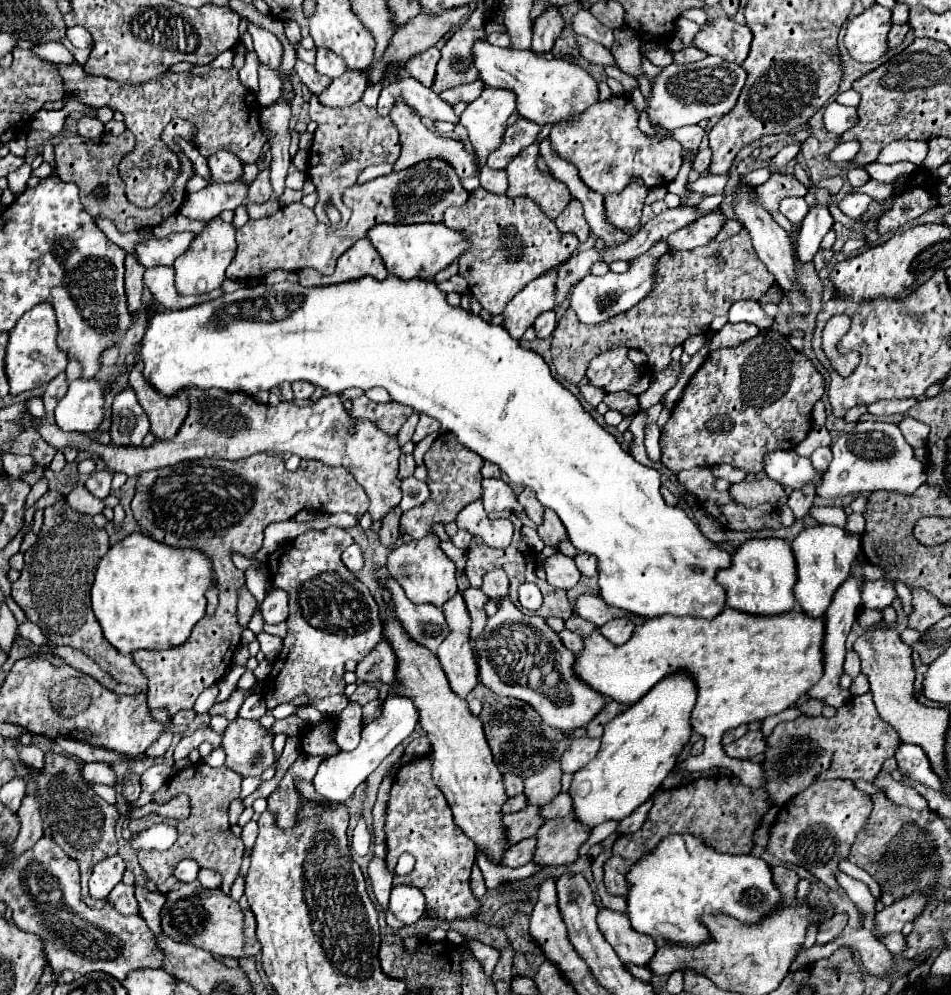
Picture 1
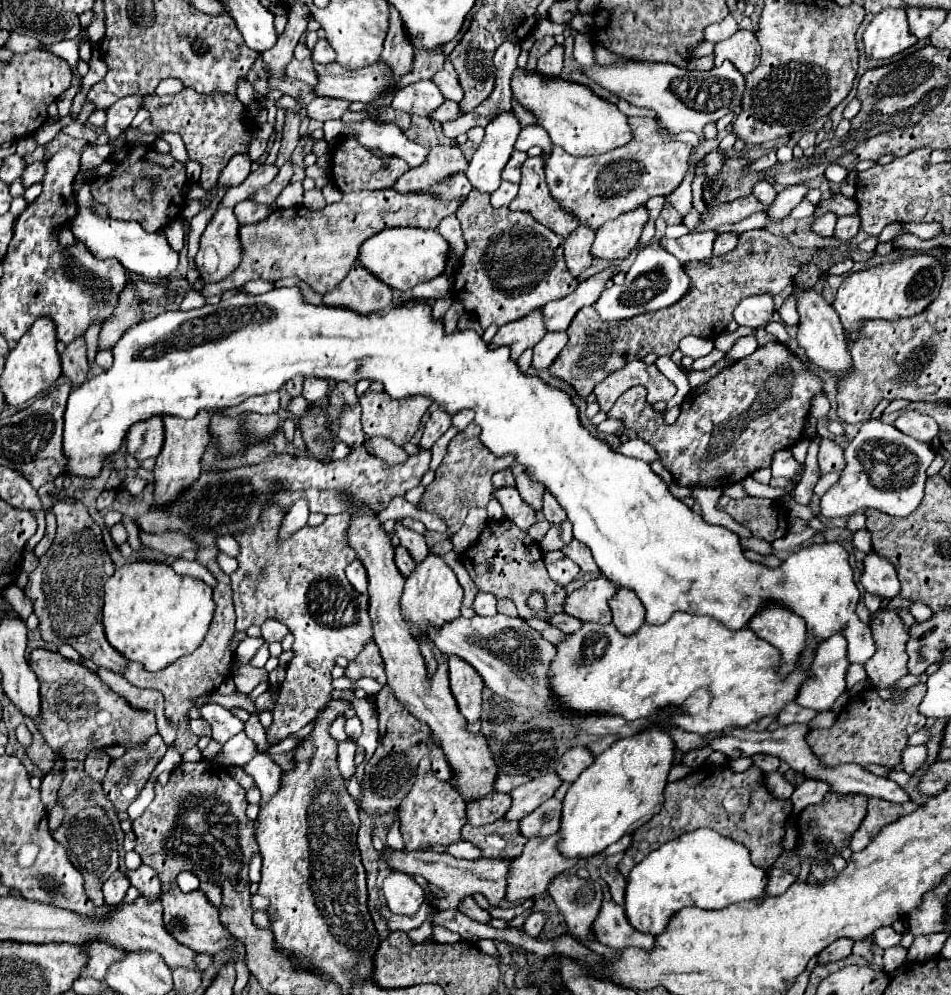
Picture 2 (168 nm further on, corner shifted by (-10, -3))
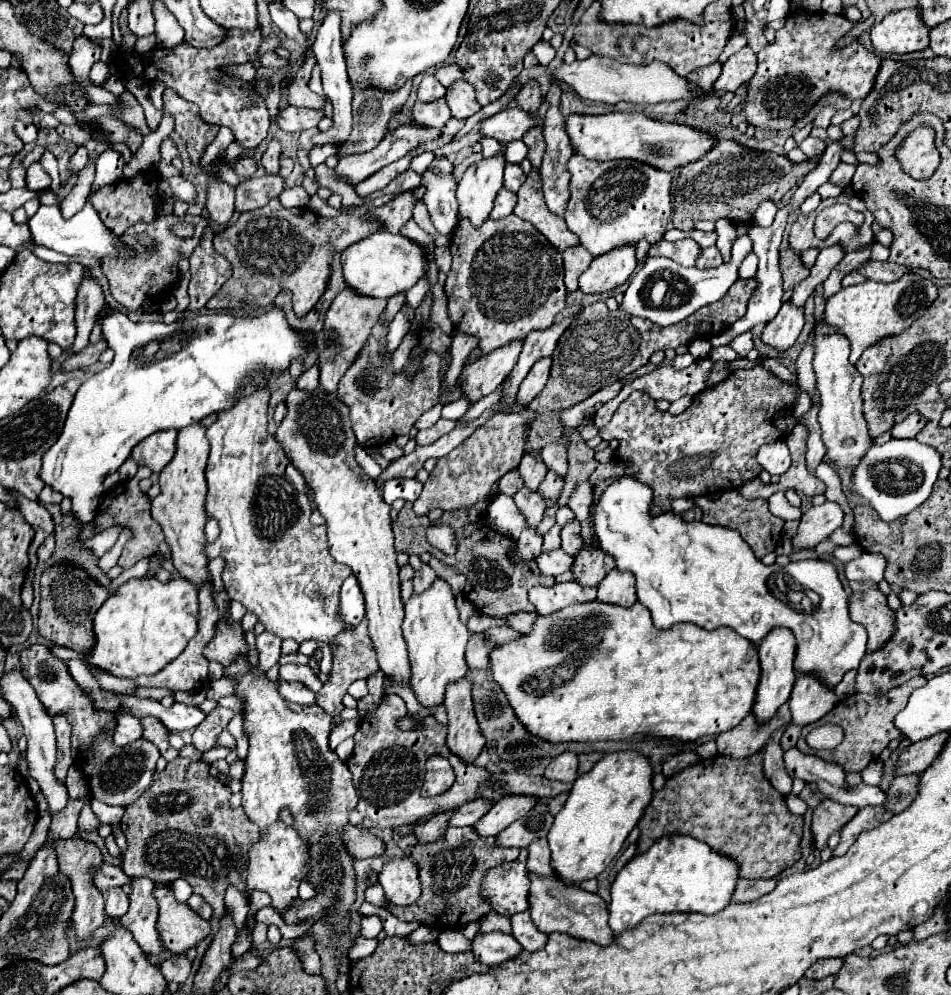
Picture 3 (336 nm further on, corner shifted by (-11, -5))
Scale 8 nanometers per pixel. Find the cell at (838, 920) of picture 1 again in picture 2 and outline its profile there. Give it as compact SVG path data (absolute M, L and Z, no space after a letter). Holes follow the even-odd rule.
M838 938L838 942L832 942L826 950L822 950L818 954L818 964L828 964L828 962L836 962L836 960L842 960L846 956L852 954L852 944L850 940L846 938Z

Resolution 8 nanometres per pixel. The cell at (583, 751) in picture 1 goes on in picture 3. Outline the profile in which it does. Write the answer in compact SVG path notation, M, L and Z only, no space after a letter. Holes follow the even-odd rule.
M563 752L561 756L557 756L545 770L545 778L549 780L559 780L559 782L575 782L577 780L577 754L575 752Z

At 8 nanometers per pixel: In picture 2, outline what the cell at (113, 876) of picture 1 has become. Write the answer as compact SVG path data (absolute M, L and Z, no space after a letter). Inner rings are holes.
M114 872L106 882L104 882L104 902L110 906L118 906L124 900L126 890L130 888L128 878L124 876L124 872Z

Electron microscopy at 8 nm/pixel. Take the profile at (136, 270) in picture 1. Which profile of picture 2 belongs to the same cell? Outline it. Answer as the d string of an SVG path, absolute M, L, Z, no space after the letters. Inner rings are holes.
M128 286L118 302L118 310L102 324L100 338L98 338L98 350L112 350L112 346L122 338L124 330L130 328L134 322L142 320L142 300L136 296L134 286Z

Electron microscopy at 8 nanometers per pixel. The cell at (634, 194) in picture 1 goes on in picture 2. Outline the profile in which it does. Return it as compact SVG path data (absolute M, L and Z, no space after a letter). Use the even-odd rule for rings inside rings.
M640 208L632 210L630 214L622 214L622 218L616 218L616 222L606 222L606 226L596 232L590 254L594 258L604 258L610 262L628 258L640 240L646 220L648 210Z

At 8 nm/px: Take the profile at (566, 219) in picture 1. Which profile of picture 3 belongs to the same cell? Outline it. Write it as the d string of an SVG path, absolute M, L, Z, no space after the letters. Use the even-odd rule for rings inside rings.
M571 246L563 252L563 266L565 266L565 286L567 286L567 292L573 292L577 290L577 280L579 276L583 274L583 270L591 264L593 256L581 246Z

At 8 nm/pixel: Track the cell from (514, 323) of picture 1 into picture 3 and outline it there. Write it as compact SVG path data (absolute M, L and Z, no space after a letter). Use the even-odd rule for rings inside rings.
M513 340L511 344L505 344L503 348L481 356L461 372L463 390L469 396L471 404L483 398L485 394L493 392L511 372L511 368L517 364L519 352L521 352L523 340Z

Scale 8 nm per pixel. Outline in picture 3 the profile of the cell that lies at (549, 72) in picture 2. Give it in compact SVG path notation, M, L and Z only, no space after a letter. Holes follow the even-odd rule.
M551 84L549 86L549 92L545 94L545 102L549 104L547 112L545 112L545 118L543 118L543 136L545 136L545 154L543 154L543 164L539 168L541 172L541 180L543 180L543 194L545 194L545 202L547 206L551 208L551 212L563 216L563 208L567 204L567 198L569 198L569 172L565 168L567 160L573 156L573 150L571 150L571 144L569 144L569 138L565 134L565 118L559 110L559 100L561 100L561 88L557 84Z

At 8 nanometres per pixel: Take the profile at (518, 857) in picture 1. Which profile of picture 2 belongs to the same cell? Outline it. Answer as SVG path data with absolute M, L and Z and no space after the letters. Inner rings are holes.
M392 850L392 852L384 852L382 860L392 868L392 870L400 870L406 874L420 874L424 876L428 882L436 884L442 892L444 898L437 898L433 905L439 910L447 910L457 908L458 903L474 894L474 892L482 892L488 902L492 906L498 906L500 900L504 898L504 890L506 890L506 866L510 862L494 862L490 858L476 858L476 860L460 860L454 858L450 854L436 854L436 852L400 852L400 850Z

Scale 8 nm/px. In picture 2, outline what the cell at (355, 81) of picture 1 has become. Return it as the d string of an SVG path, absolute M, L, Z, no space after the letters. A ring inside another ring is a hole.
M314 98L306 106L306 116L312 120L326 122L330 118L342 118L342 114L348 110L350 102L334 102L334 98Z

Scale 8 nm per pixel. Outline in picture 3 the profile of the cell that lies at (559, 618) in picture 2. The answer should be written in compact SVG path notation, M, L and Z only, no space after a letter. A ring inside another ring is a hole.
M519 612L519 614L513 614L513 616L507 616L509 618L509 624L519 630L519 632L531 632L533 628L533 622L535 618L539 618L537 612Z

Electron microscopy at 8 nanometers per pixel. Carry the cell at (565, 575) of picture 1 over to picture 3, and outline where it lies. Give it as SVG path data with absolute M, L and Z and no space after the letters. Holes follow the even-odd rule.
M553 550L553 552L541 552L537 556L537 564L539 564L539 570L547 576L561 576L565 574L567 570L571 570L571 564L573 564L573 556L565 554L563 550Z

